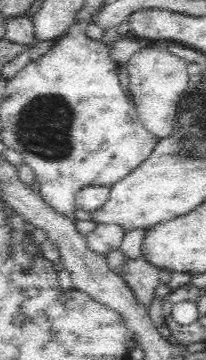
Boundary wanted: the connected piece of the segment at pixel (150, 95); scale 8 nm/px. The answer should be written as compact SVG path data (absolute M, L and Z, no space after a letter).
M161 46L135 54L126 64L131 79L129 89L133 95L135 111L143 126L153 134L155 139L171 137L176 128L179 101L190 81L187 65L188 63L182 58L167 52L167 49Z

